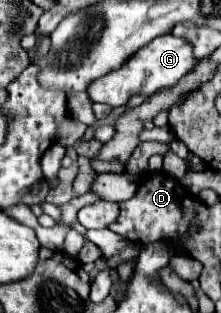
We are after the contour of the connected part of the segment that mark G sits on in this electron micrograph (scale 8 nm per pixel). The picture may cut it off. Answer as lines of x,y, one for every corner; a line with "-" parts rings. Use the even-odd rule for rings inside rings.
173,34
157,36
143,48
139,48
119,70
111,70
111,74
105,74
103,78
97,78
87,88
87,94
93,102
105,102
111,106
125,106
131,96
135,94
153,94
159,88
169,88
175,82
179,82
193,66
197,64
197,58
193,58
191,44
183,38
175,38

